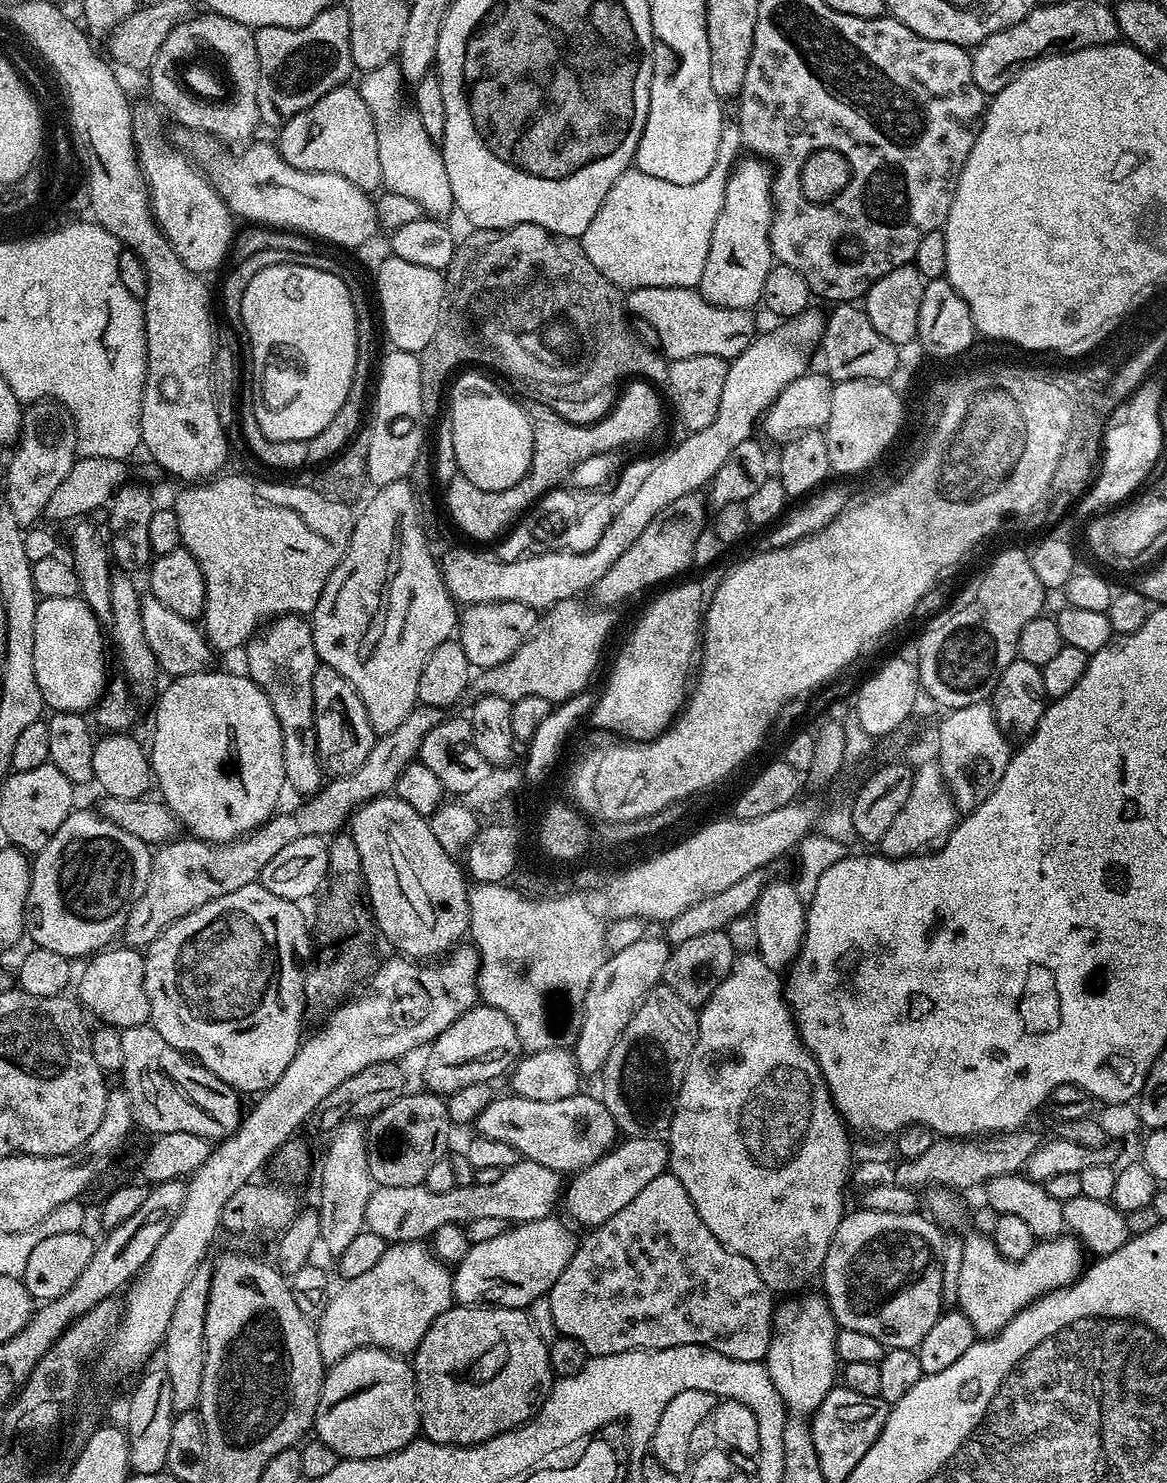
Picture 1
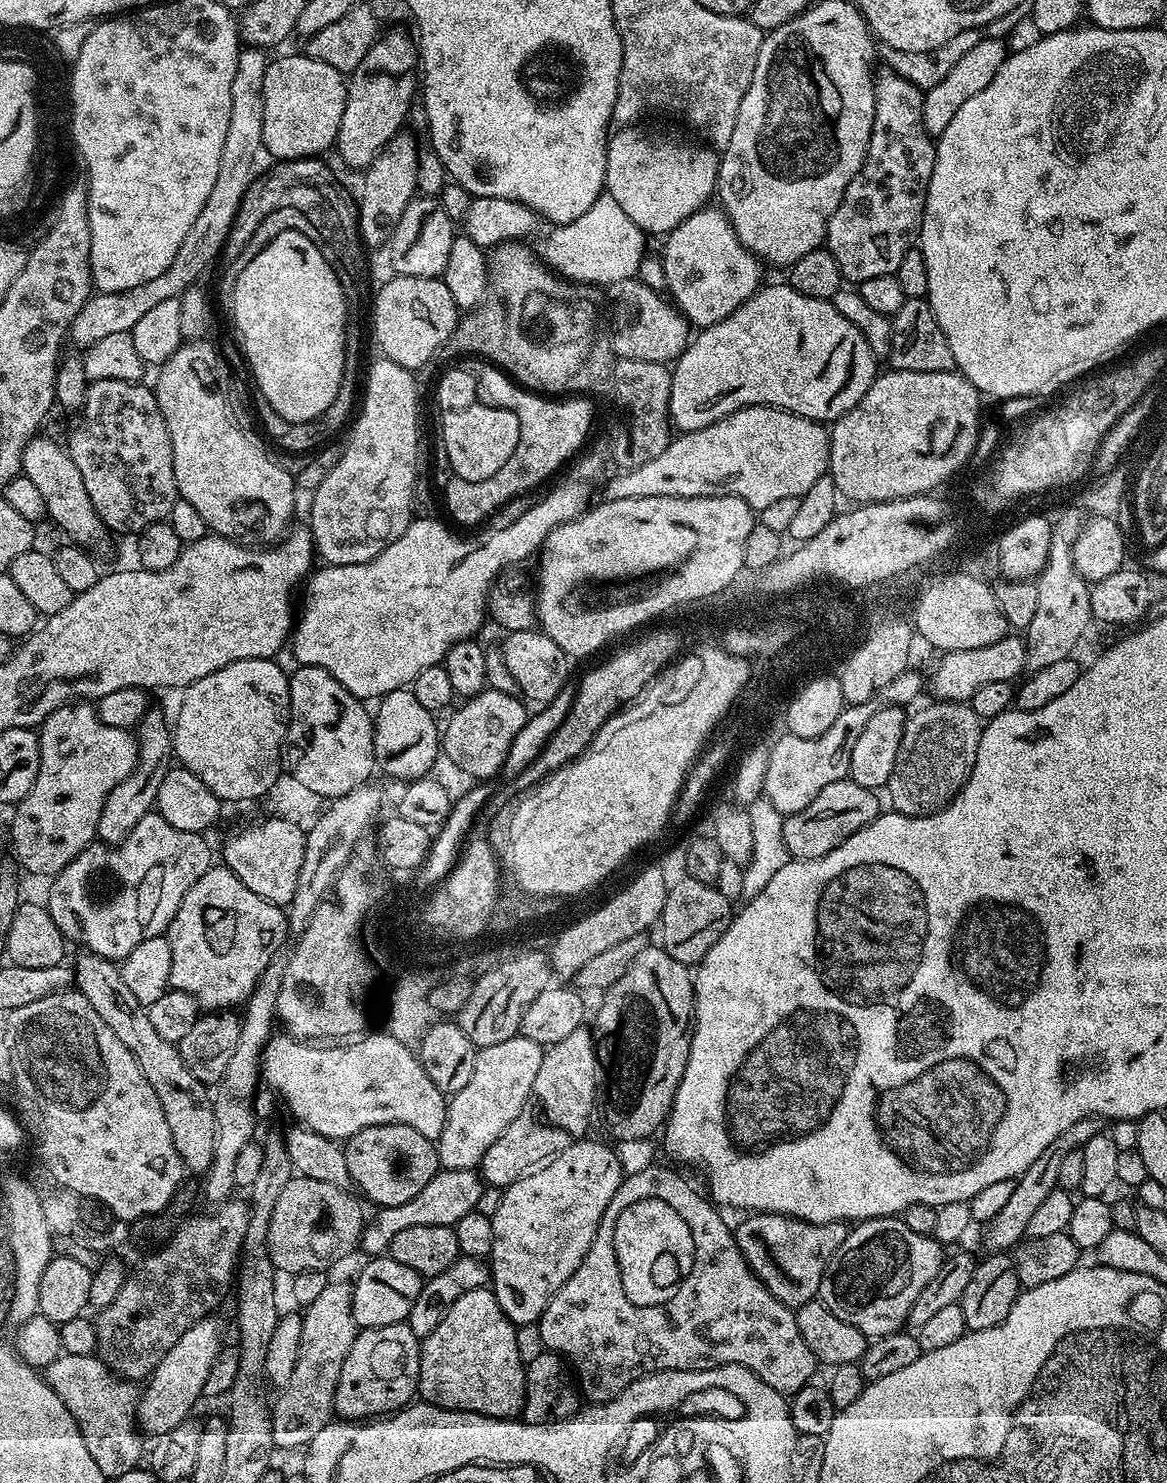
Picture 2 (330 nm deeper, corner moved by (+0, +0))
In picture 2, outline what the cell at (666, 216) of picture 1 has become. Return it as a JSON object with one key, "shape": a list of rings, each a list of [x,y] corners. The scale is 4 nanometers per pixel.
{"shape":[[[601,194],[582,218],[555,225],[551,231],[544,240],[542,259],[557,276],[574,280],[577,284],[607,286],[631,280],[637,275],[639,264],[646,255],[646,233],[634,226],[634,222],[626,218],[622,206],[607,194]]]}

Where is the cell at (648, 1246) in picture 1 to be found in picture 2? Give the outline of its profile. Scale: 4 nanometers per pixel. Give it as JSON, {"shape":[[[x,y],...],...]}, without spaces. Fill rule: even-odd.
{"shape":[[[653,1166],[646,1170],[638,1170],[638,1174],[627,1174],[623,1182],[618,1186],[618,1194],[614,1194],[614,1198],[610,1198],[610,1206],[606,1206],[606,1214],[602,1214],[602,1218],[598,1222],[598,1230],[594,1234],[594,1242],[590,1246],[590,1250],[586,1254],[586,1258],[582,1258],[582,1266],[578,1266],[578,1270],[574,1270],[574,1274],[570,1274],[568,1281],[558,1290],[558,1294],[554,1294],[554,1298],[550,1298],[550,1302],[546,1306],[546,1310],[540,1315],[538,1321],[540,1325],[540,1333],[542,1334],[542,1342],[545,1349],[555,1352],[557,1356],[563,1358],[570,1365],[571,1371],[574,1373],[575,1379],[578,1381],[578,1387],[585,1401],[592,1404],[605,1404],[614,1399],[618,1394],[622,1394],[622,1390],[626,1390],[626,1386],[630,1386],[634,1382],[638,1382],[642,1377],[649,1376],[655,1372],[701,1372],[702,1370],[710,1370],[718,1366],[726,1366],[727,1364],[737,1364],[738,1366],[746,1366],[746,1370],[750,1370],[761,1380],[766,1382],[766,1386],[770,1386],[779,1392],[781,1396],[788,1398],[795,1394],[800,1388],[805,1388],[813,1379],[812,1376],[818,1369],[818,1361],[816,1355],[810,1350],[810,1346],[806,1346],[806,1341],[802,1339],[802,1334],[798,1334],[798,1322],[796,1321],[796,1313],[793,1309],[786,1307],[782,1302],[778,1302],[778,1298],[774,1298],[774,1294],[770,1294],[770,1290],[764,1283],[756,1277],[748,1268],[746,1258],[742,1258],[742,1254],[736,1245],[736,1238],[733,1229],[728,1228],[728,1224],[719,1216],[717,1205],[713,1204],[707,1195],[695,1192],[678,1173],[672,1168],[659,1168]],[[620,1208],[642,1208],[642,1216],[638,1212],[638,1222],[642,1222],[642,1232],[640,1232],[640,1242],[636,1240],[636,1246],[640,1244],[640,1262],[644,1262],[646,1268],[654,1268],[654,1276],[656,1276],[656,1268],[676,1268],[676,1276],[678,1282],[674,1284],[674,1280],[660,1288],[658,1292],[662,1294],[658,1302],[648,1302],[648,1310],[608,1310],[608,1308],[622,1308],[622,1306],[606,1306],[602,1302],[602,1298],[594,1298],[600,1296],[596,1292],[602,1292],[600,1286],[600,1274],[608,1274],[608,1268],[616,1268],[614,1264],[614,1256],[612,1256],[612,1244],[616,1244],[612,1240],[612,1230],[614,1230],[614,1222],[618,1222],[618,1212]],[[684,1220],[692,1230],[692,1238],[698,1230],[704,1230],[708,1234],[704,1234],[704,1242],[700,1240],[696,1246],[692,1246],[692,1256],[690,1256],[690,1264],[688,1268],[692,1268],[690,1272],[690,1280],[684,1282]]]}

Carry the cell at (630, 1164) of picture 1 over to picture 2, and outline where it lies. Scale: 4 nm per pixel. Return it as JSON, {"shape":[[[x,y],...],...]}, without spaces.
{"shape":[[[592,1139],[577,1140],[547,1164],[541,1164],[527,1176],[518,1178],[518,1182],[500,1193],[498,1210],[494,1210],[492,1215],[494,1250],[490,1257],[490,1287],[498,1298],[498,1306],[502,1306],[512,1324],[537,1323],[550,1298],[554,1298],[570,1274],[582,1266],[582,1258],[586,1258],[594,1242],[598,1222],[602,1214],[606,1214],[610,1198],[618,1194],[618,1186],[625,1178],[626,1173],[622,1170],[615,1149],[610,1144],[608,1146]]]}

